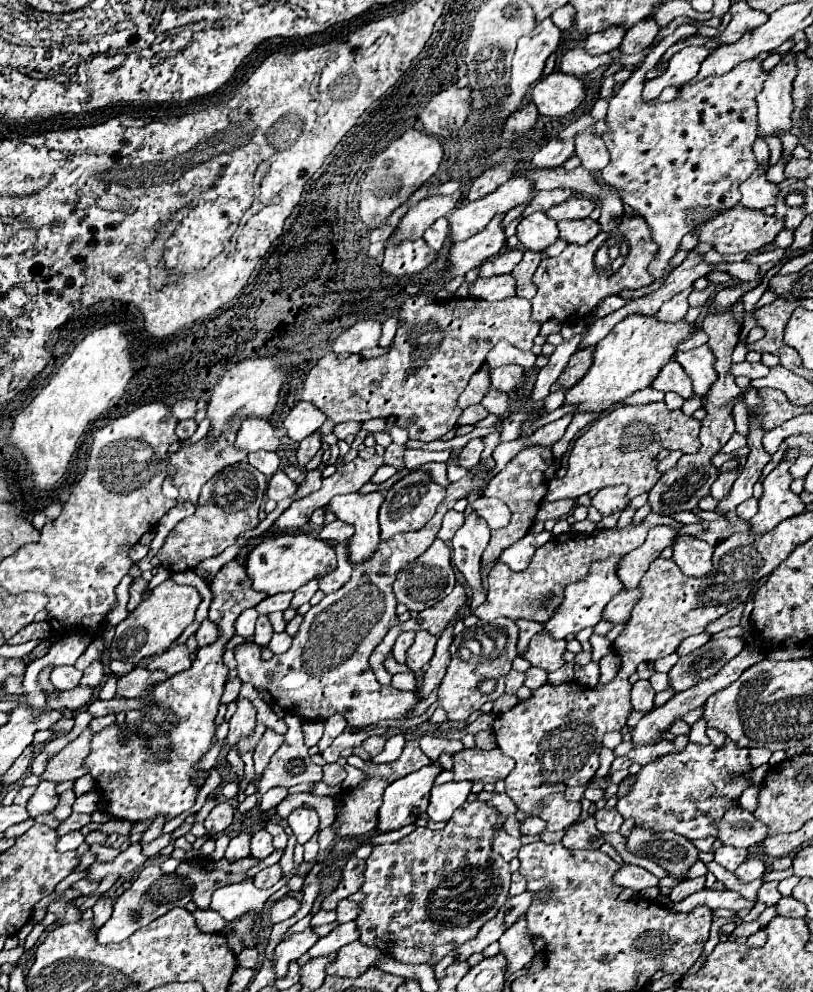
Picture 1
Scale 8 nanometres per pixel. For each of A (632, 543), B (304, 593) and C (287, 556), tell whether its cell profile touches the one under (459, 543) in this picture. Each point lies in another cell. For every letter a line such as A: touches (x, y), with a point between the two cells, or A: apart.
A: touches (485, 595)
B: apart
C: apart

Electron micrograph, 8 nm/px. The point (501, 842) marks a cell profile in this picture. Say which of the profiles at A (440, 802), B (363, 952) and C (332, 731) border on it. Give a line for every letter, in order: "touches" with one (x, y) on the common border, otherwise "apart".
A: apart
B: apart
C: apart

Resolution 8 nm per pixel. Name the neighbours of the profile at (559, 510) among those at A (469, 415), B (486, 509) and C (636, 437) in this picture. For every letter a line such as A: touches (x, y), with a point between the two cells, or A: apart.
A: apart
B: apart
C: touches (557, 500)

